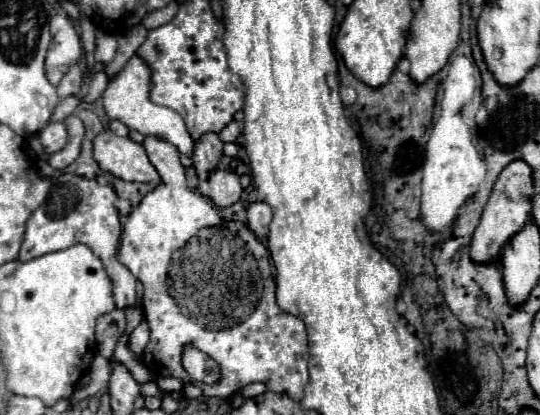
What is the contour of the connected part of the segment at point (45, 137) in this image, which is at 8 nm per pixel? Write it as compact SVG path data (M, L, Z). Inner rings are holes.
M49 123L39 135L39 141L49 155L55 151L61 151L67 145L67 139L69 137L67 137L65 123Z

